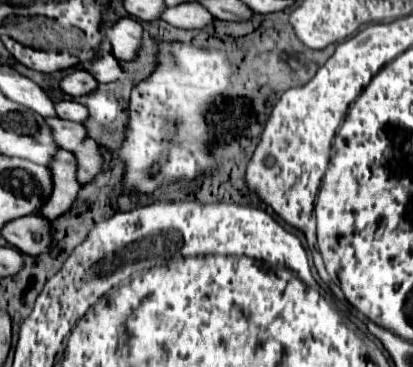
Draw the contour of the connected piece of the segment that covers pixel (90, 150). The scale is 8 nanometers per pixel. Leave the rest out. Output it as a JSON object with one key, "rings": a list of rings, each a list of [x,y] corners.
{"rings":[[[84,137],[80,147],[74,151],[74,157],[76,157],[76,163],[78,163],[78,171],[76,171],[78,181],[90,183],[102,167],[102,157],[98,153],[98,145],[94,143],[94,139]]]}

